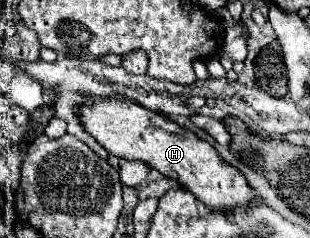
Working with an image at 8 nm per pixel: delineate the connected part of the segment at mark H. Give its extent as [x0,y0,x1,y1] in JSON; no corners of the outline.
[80,95,260,209]

